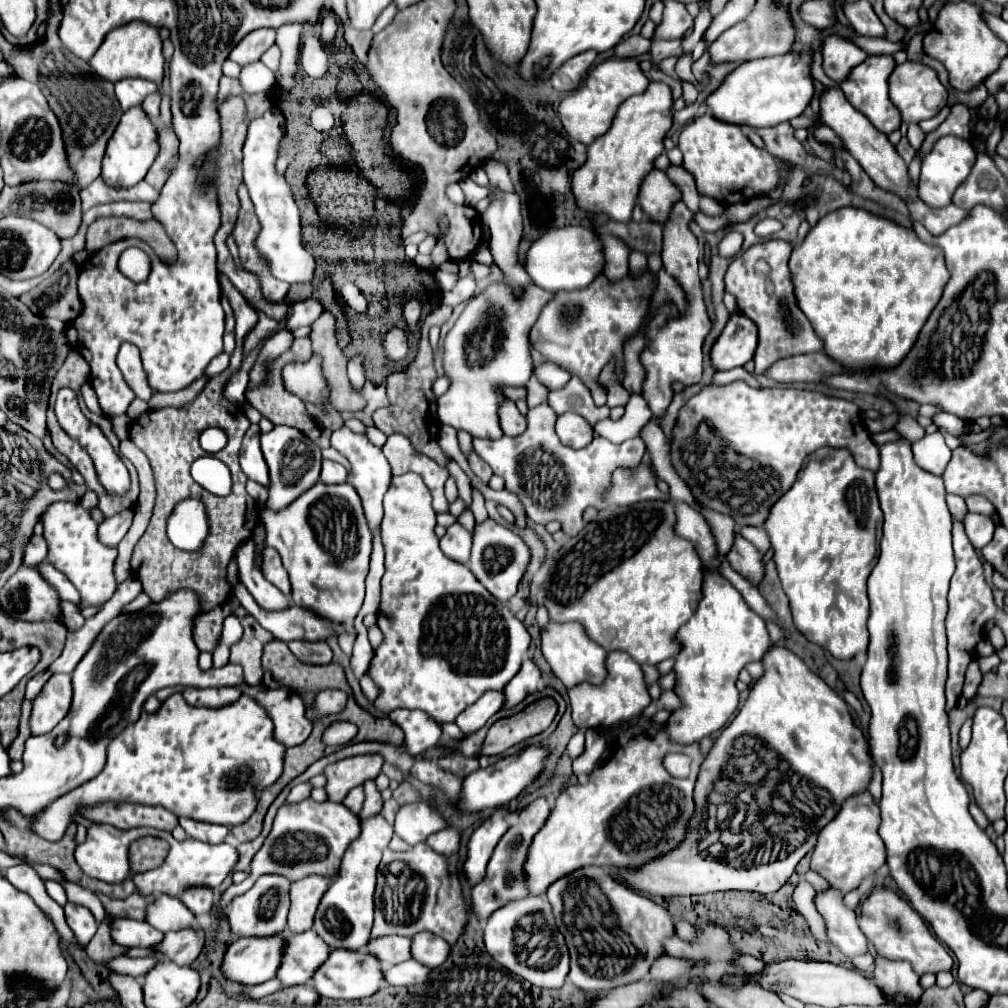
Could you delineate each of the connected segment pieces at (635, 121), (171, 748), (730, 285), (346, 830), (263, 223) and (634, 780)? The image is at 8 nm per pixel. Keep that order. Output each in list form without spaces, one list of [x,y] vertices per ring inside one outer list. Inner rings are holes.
[[[656,81],[648,85],[646,93],[630,97],[618,107],[608,133],[600,135],[588,147],[586,163],[572,177],[572,193],[578,201],[578,207],[586,211],[594,211],[594,213],[604,211],[608,217],[620,223],[632,221],[632,209],[634,209],[634,199],[638,195],[638,185],[642,183],[642,177],[652,169],[652,161],[656,159],[656,155],[664,153],[664,137],[672,127],[672,107],[674,107],[674,99],[672,99],[670,87]]]
[[[174,693],[174,695],[170,695],[170,697],[162,703],[162,707],[160,707],[154,715],[142,711],[138,723],[128,725],[118,737],[114,737],[114,741],[108,745],[108,763],[106,763],[106,767],[102,769],[102,773],[96,775],[92,781],[82,783],[82,785],[76,787],[74,791],[58,797],[50,807],[46,807],[46,809],[30,823],[30,831],[36,833],[38,837],[46,839],[46,841],[54,841],[54,843],[56,843],[56,841],[60,841],[60,839],[64,837],[64,831],[68,829],[68,825],[70,825],[70,823],[76,823],[76,817],[82,817],[82,809],[94,807],[94,805],[106,803],[106,801],[114,801],[114,803],[124,801],[124,803],[140,803],[140,805],[160,805],[160,807],[172,811],[176,817],[188,817],[188,819],[204,821],[204,823],[220,823],[220,825],[236,825],[236,823],[242,823],[242,821],[246,821],[246,817],[250,817],[250,813],[254,811],[254,805],[258,803],[258,793],[260,793],[266,785],[272,785],[272,783],[282,775],[284,745],[280,745],[280,743],[274,739],[272,729],[274,729],[274,725],[272,725],[272,721],[270,721],[270,717],[266,715],[266,711],[264,711],[254,699],[250,699],[250,697],[244,697],[244,695],[242,695],[234,705],[228,705],[228,707],[222,707],[222,709],[204,709],[204,707],[190,707],[190,705],[184,701],[182,693]]]
[[[764,241],[758,245],[752,245],[748,251],[744,251],[740,257],[736,257],[724,277],[726,291],[736,297],[738,311],[752,319],[758,327],[758,349],[754,353],[756,361],[756,375],[762,375],[764,369],[768,369],[774,361],[798,353],[814,353],[822,351],[822,341],[816,337],[814,329],[810,327],[808,319],[796,305],[794,287],[790,281],[788,271],[788,257],[794,249],[794,243],[786,241],[786,247],[782,247],[780,241]],[[758,261],[764,261],[768,265],[768,273],[762,279],[762,273],[758,273],[756,265]]]
[[[300,801],[294,805],[282,805],[274,817],[274,825],[270,835],[266,837],[262,849],[254,855],[250,873],[254,881],[262,875],[284,875],[290,881],[300,881],[308,875],[320,875],[326,879],[334,879],[340,869],[342,855],[346,847],[358,837],[360,817],[354,815],[342,803],[332,801]]]
[[[270,109],[262,117],[254,119],[248,127],[248,137],[244,143],[244,183],[248,187],[250,199],[254,203],[260,233],[254,241],[254,247],[264,257],[270,267],[270,273],[286,283],[310,283],[314,277],[316,261],[302,245],[300,233],[300,215],[298,207],[292,199],[290,187],[284,177],[276,173],[276,157],[278,157],[278,143],[284,135],[284,117]]]
[[[640,719],[638,725],[634,725],[632,729],[628,729],[626,733],[622,733],[616,739],[612,757],[602,761],[600,767],[594,767],[594,771],[588,777],[590,783],[570,785],[560,793],[544,827],[534,835],[530,847],[528,847],[528,857],[522,865],[524,881],[528,885],[530,895],[544,895],[546,889],[550,887],[550,883],[558,881],[560,877],[564,877],[584,865],[600,865],[600,867],[604,867],[604,865],[608,865],[608,867],[640,865],[640,861],[658,857],[658,853],[666,853],[666,849],[674,849],[674,845],[678,845],[678,841],[684,837],[686,823],[694,811],[692,783],[698,775],[702,755],[698,751],[698,745],[680,747],[678,753],[690,755],[692,763],[690,763],[690,777],[678,779],[678,777],[672,777],[664,769],[664,757],[672,749],[674,749],[674,745],[670,745],[670,741],[666,741],[666,737],[662,737],[660,725],[650,725],[648,719]]]

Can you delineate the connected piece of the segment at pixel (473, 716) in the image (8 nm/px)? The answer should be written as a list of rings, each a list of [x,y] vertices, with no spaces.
[[[488,691],[474,705],[470,705],[462,715],[458,715],[456,725],[466,733],[476,733],[486,725],[486,721],[502,707],[502,693]]]

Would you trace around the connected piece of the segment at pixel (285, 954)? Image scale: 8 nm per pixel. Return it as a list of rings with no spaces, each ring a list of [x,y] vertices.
[[[314,929],[300,935],[286,933],[286,949],[282,951],[282,963],[276,971],[276,979],[284,987],[308,983],[314,969],[328,957],[330,947],[314,933]]]

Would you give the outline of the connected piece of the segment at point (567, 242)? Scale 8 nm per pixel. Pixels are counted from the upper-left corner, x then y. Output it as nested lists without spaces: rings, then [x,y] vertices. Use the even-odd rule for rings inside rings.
[[[570,225],[570,227],[550,227],[542,233],[526,251],[524,269],[530,275],[532,283],[554,293],[558,289],[584,289],[604,267],[602,245],[594,231]]]

